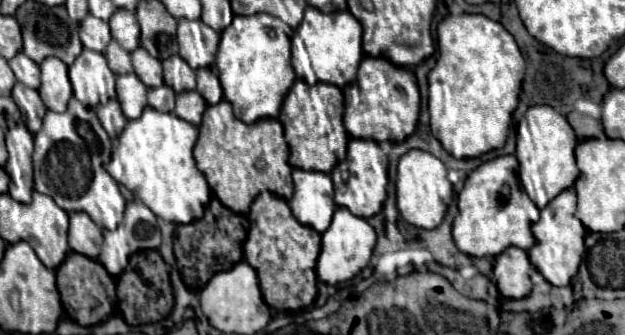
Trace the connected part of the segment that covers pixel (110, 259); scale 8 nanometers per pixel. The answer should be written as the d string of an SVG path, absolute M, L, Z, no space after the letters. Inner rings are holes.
M130 201L126 213L116 231L104 231L104 245L98 261L106 267L112 277L118 277L128 257L140 249L160 247L160 227L156 215L142 203Z

